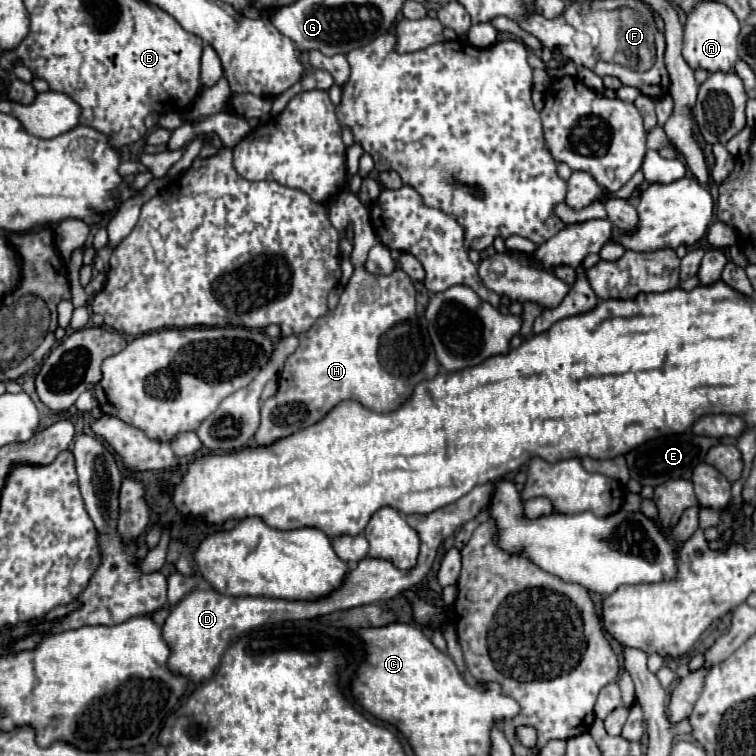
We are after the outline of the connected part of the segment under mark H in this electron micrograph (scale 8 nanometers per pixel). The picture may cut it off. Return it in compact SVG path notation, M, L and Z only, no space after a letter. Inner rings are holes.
M343 191L337 197L337 201L329 207L329 219L333 227L339 230L345 229L349 224L353 225L353 233L355 233L353 253L351 253L353 275L339 299L337 309L329 311L327 317L321 317L319 321L315 321L315 325L309 331L297 335L299 347L287 359L285 369L279 375L277 395L273 395L261 405L261 425L255 433L257 447L267 447L279 439L285 439L301 429L307 429L319 423L341 401L349 401L349 399L359 401L363 407L375 413L395 411L411 397L419 381L431 379L439 371L433 345L423 339L423 331L417 321L417 313L415 313L417 293L415 293L413 281L399 267L395 269L393 275L371 275L365 269L367 251L377 243L369 209L361 203L361 199L355 193Z

